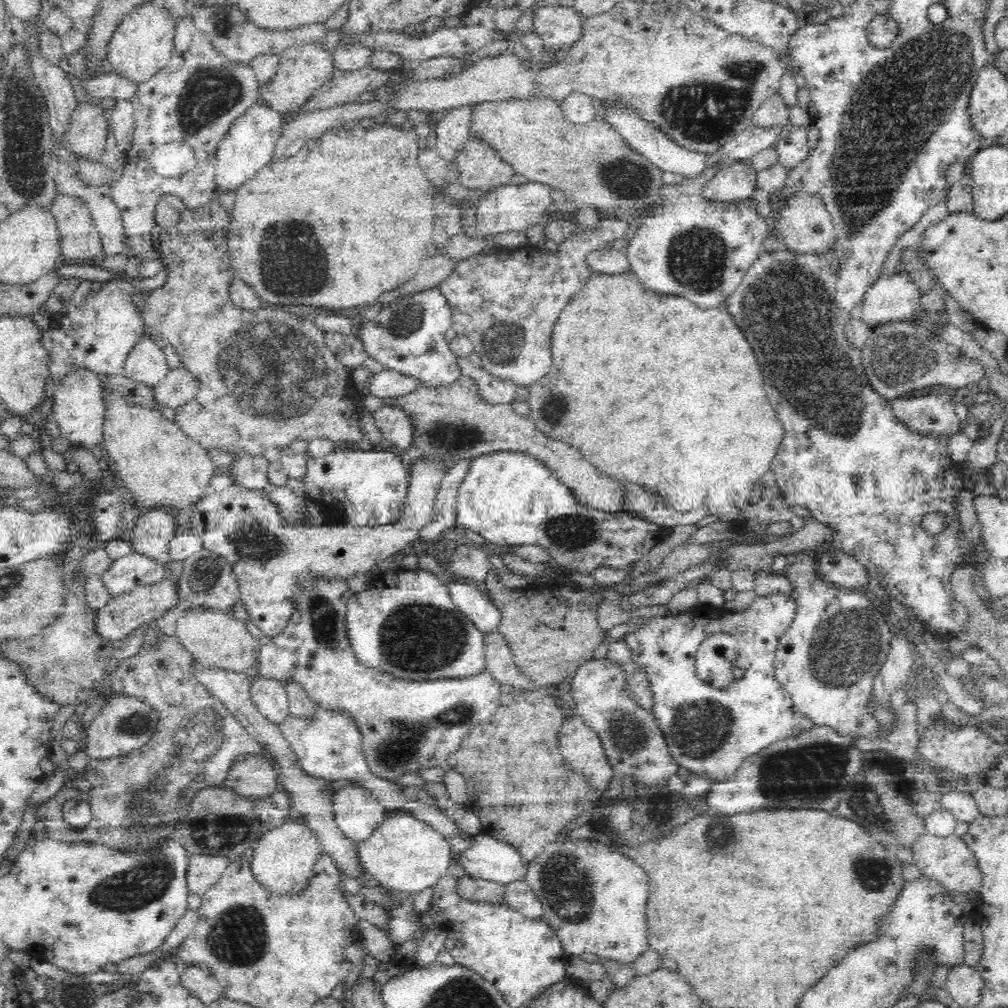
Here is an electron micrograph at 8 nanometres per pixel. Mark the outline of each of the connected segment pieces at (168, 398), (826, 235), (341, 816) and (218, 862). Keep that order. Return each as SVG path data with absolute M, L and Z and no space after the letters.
M179 366L169 370L166 378L154 386L158 403L172 409L196 398L200 381L190 370Z
M798 193L784 197L788 204L788 210L777 215L774 223L776 228L784 236L784 248L798 252L799 254L816 254L826 252L834 244L835 232L830 213L825 209L821 199L817 195Z
M348 784L334 794L336 823L346 837L360 842L384 820L388 809L378 797L358 784Z
M191 855L188 870L188 887L191 894L200 897L220 880L222 874L233 861L228 855Z

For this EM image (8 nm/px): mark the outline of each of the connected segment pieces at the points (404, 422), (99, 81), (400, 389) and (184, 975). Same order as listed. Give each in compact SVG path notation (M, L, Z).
M383 405L373 413L376 425L382 431L382 436L390 447L397 451L412 449L413 428L408 415L403 410Z
M108 72L94 80L83 81L84 92L88 94L90 102L92 98L97 101L107 97L116 101L128 100L138 92L138 81L134 81L118 72Z
M384 369L382 372L374 373L366 382L366 389L372 396L378 398L394 398L408 394L420 384L414 377L397 373L395 370Z
M188 966L180 975L181 985L195 994L202 1004L210 1005L224 994L224 987L205 966Z

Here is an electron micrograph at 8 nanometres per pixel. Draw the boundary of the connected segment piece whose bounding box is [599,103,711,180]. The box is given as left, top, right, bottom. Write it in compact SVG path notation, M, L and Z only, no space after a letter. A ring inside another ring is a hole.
M601 105L599 107L604 109L604 121L607 122L612 128L618 130L623 135L624 141L631 144L634 149L640 151L646 159L650 160L654 166L660 168L664 172L680 174L686 179L698 178L702 172L708 170L711 165L706 159L706 155L701 152L694 152L688 150L686 147L676 145L666 134L662 133L656 126L644 120L638 120L638 117L630 111L624 112L622 108Z

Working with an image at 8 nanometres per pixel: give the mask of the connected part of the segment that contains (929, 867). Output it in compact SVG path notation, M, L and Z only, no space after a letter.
M926 834L922 836L914 846L912 846L912 862L922 871L924 876L936 878L948 890L956 892L980 892L984 886L984 876L978 866L978 857L970 849L963 837L956 834L950 836L936 836Z

